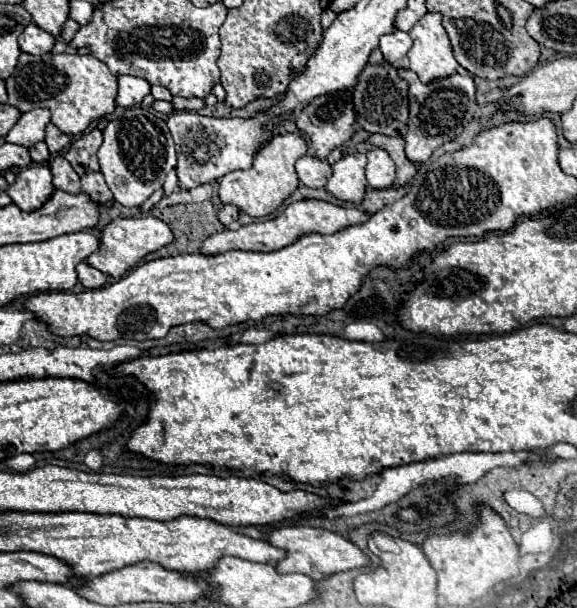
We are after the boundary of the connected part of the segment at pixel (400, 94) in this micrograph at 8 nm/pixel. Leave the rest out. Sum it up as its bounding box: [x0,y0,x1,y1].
[353,62,409,136]

